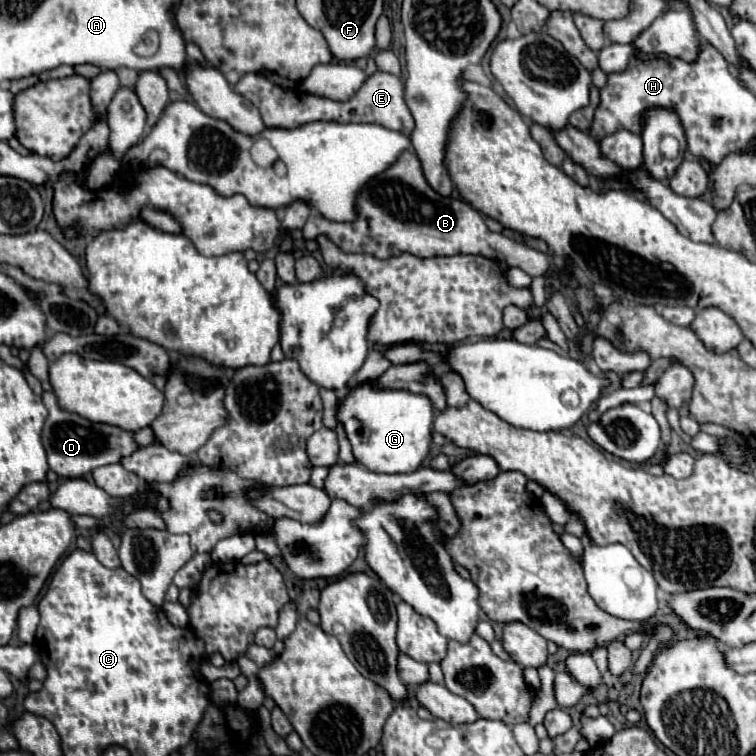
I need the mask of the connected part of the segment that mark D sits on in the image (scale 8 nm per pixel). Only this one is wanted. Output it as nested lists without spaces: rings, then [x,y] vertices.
[[[43,393],[43,403],[49,411],[43,427],[43,447],[47,451],[51,471],[55,471],[59,477],[83,477],[95,467],[121,463],[125,457],[131,457],[131,453],[139,449],[133,431],[125,431],[105,423],[93,423],[75,413],[69,413],[59,407],[55,393]]]

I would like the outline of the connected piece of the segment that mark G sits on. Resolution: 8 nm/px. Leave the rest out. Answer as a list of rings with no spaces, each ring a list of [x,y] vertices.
[[[371,381],[349,385],[347,395],[339,401],[337,421],[345,427],[347,439],[351,441],[353,455],[357,463],[375,473],[411,473],[421,467],[429,455],[429,445],[433,445],[433,419],[437,411],[429,397],[411,393],[407,389],[379,389]]]

